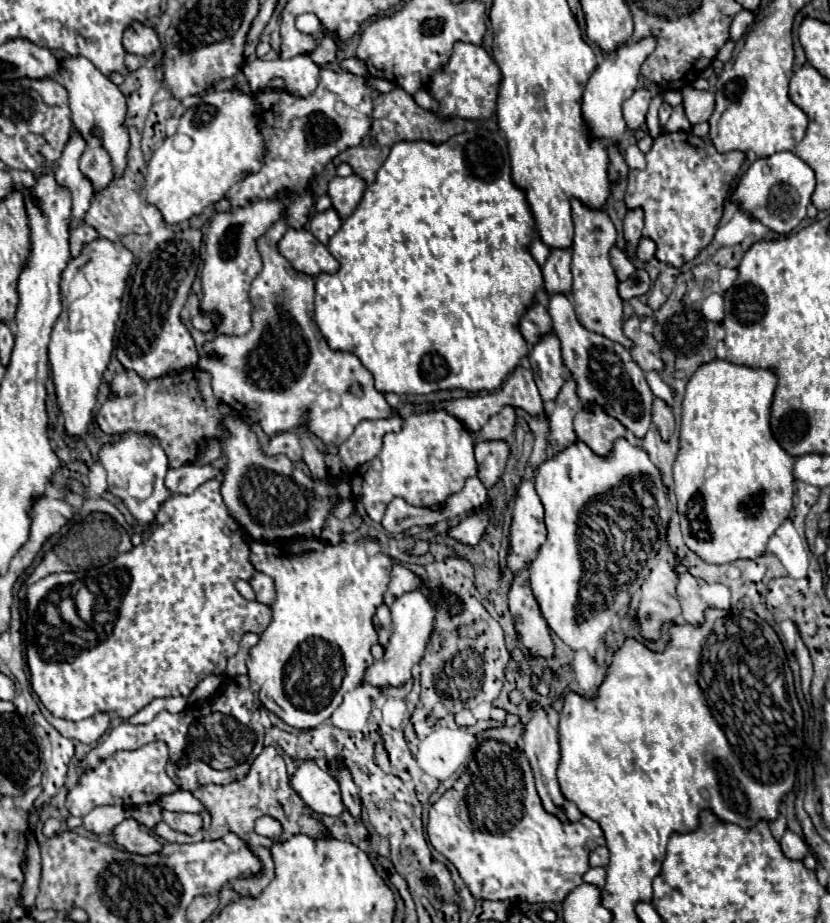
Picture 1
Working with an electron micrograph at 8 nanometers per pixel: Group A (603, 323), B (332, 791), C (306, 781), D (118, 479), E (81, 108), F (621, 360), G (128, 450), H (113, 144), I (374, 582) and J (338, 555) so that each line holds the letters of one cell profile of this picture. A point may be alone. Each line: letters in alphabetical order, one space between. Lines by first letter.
A
B C
D G
E H
F
I J

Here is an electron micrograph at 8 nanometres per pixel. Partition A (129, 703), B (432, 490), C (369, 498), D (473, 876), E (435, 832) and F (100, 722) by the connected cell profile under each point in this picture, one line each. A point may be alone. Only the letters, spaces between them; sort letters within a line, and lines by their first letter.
A
B C
D E
F

